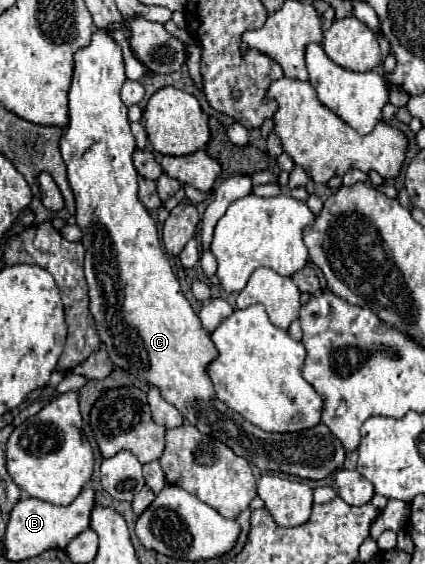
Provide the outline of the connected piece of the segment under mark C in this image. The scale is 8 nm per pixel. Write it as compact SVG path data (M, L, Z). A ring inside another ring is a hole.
M109 24L109 28L97 28L93 32L91 44L79 48L73 56L73 80L69 88L69 128L63 130L59 140L63 160L67 164L69 186L77 204L77 226L83 232L85 246L85 278L89 286L89 310L95 318L97 332L101 342L105 342L109 358L115 366L123 370L135 372L139 378L143 376L149 384L161 390L161 396L171 402L189 424L193 424L199 432L205 432L223 444L227 444L237 456L245 456L259 470L267 472L283 472L307 480L321 480L333 476L343 468L345 448L333 436L333 432L325 424L317 424L315 428L293 432L293 434L275 434L265 432L251 422L247 422L241 414L233 412L225 402L221 402L215 394L213 382L205 368L217 358L217 348L209 340L209 332L201 326L199 316L193 312L191 304L183 296L179 288L179 280L175 278L169 258L165 250L161 250L161 242L157 236L155 220L143 208L137 198L137 170L133 166L133 152L137 150L135 138L127 120L127 106L119 98L121 84L127 80L123 52L117 48L113 40L113 32L119 24Z

